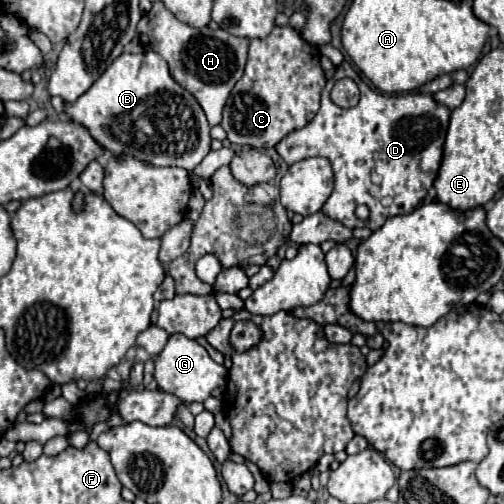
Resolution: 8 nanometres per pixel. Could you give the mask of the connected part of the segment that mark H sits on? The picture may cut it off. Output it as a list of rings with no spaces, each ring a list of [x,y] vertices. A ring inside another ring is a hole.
[[[155,2],[153,8],[143,16],[143,22],[139,24],[139,36],[141,42],[151,48],[153,52],[159,52],[171,70],[171,76],[189,90],[195,100],[201,104],[207,120],[211,126],[217,126],[221,122],[223,106],[235,86],[237,80],[241,80],[245,62],[247,62],[247,50],[249,50],[249,38],[237,38],[231,36],[225,30],[211,30],[211,28],[193,28],[181,20],[177,20],[163,2]]]

